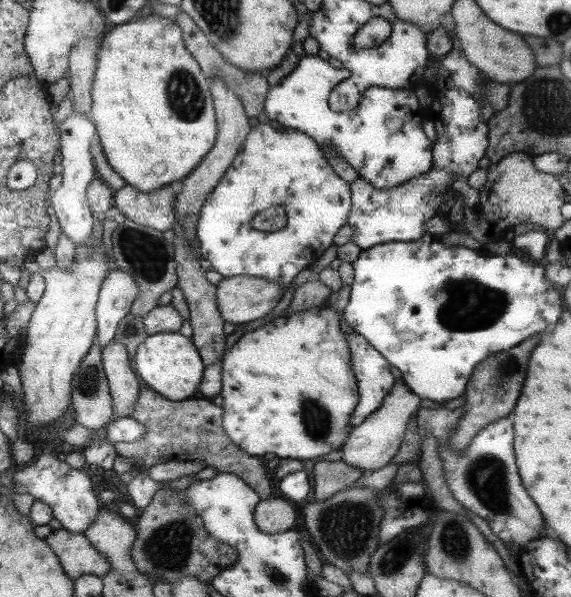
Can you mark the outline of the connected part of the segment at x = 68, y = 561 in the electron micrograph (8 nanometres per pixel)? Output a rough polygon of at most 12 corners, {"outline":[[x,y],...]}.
{"outline":[[63,528],[45,538],[73,581],[103,579],[109,561],[84,533]]}

